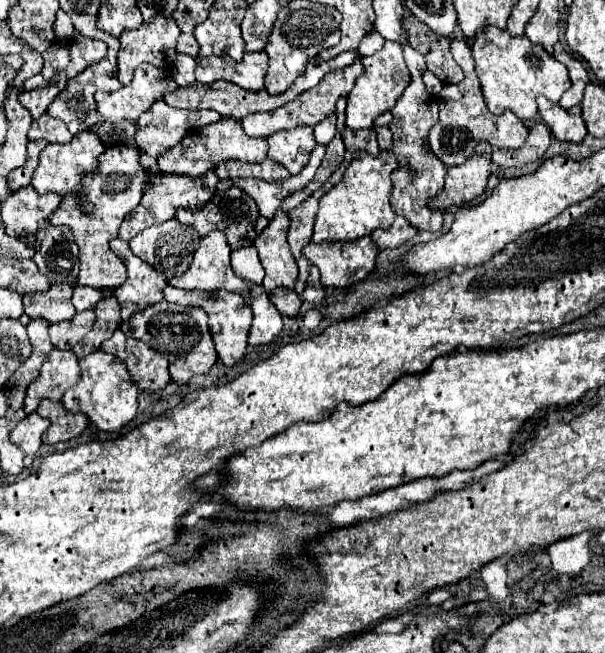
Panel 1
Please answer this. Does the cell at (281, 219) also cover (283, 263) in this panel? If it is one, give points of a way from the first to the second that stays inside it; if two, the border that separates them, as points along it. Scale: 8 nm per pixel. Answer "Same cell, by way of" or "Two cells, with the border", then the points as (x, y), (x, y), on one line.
Same cell, by way of (274, 232), (278, 242), (275, 261)

